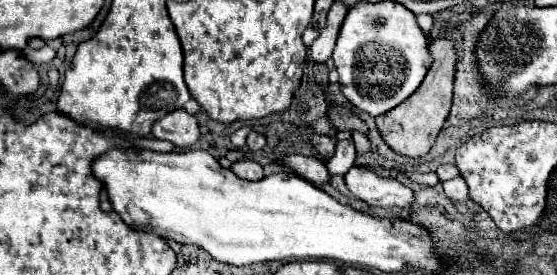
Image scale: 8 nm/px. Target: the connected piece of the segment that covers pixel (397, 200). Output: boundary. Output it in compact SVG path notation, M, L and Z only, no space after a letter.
M352 166L344 174L344 182L348 190L368 202L370 206L398 206L398 208L410 208L414 202L414 190L400 184L394 178L382 178L374 174L368 168L356 168Z

